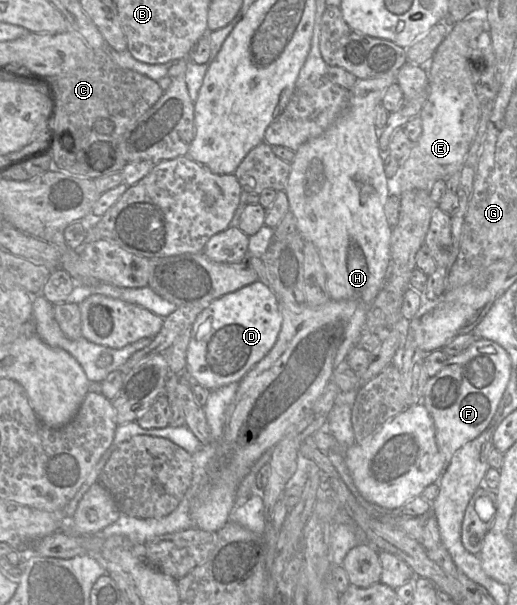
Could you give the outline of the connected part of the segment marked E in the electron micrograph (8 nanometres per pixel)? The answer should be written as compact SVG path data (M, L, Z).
M447 18L406 48L407 63L417 66L431 58L432 62L429 67L429 93L419 114L422 134L401 162L394 183L396 192L429 191L435 181L459 174L475 138L480 115L468 64L470 43L484 30L488 31L488 24L481 19L463 19L451 24L450 18Z

